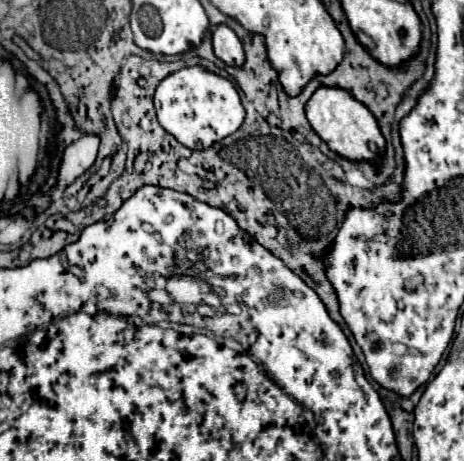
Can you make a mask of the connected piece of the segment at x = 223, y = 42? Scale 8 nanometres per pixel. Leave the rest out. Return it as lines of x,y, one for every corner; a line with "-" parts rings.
227,24
213,26
211,28
211,40
213,40
215,56
221,58
225,64
241,66
245,62
241,40
237,38
237,34

